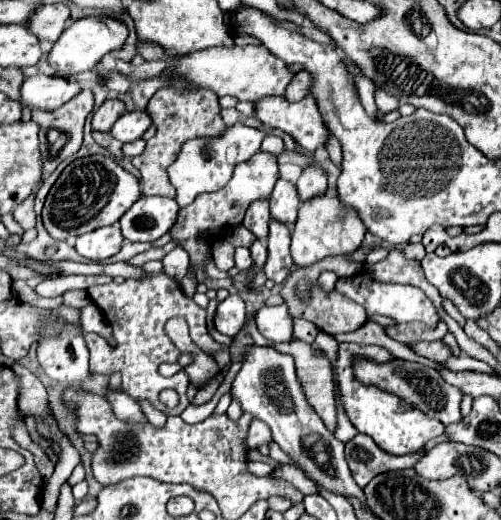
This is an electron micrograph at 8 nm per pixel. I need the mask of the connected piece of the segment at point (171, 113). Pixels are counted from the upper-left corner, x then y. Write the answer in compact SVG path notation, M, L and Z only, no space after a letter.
M159 89L149 105L147 113L151 115L157 133L147 141L145 153L133 159L133 165L141 173L141 187L143 195L163 195L163 197L175 197L175 189L169 183L167 167L177 159L177 153L181 151L183 143L195 137L219 137L225 133L225 123L219 115L219 103L217 95L209 89L197 89L189 93L177 93L173 89Z

